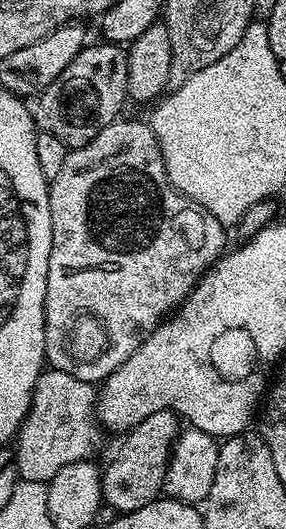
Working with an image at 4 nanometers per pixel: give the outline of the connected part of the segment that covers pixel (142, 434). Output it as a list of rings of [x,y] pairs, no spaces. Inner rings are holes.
[[[159,409],[139,421],[139,425],[129,428],[109,468],[106,466],[101,472],[101,498],[105,505],[113,506],[118,513],[124,513],[143,509],[143,505],[159,498],[165,486],[173,443],[179,434],[177,418],[178,412]]]

